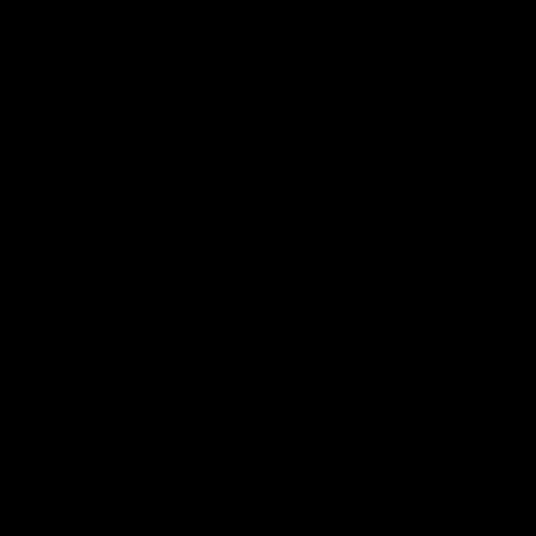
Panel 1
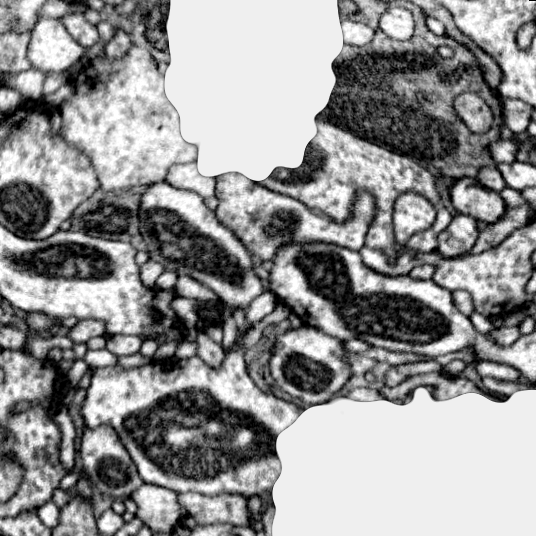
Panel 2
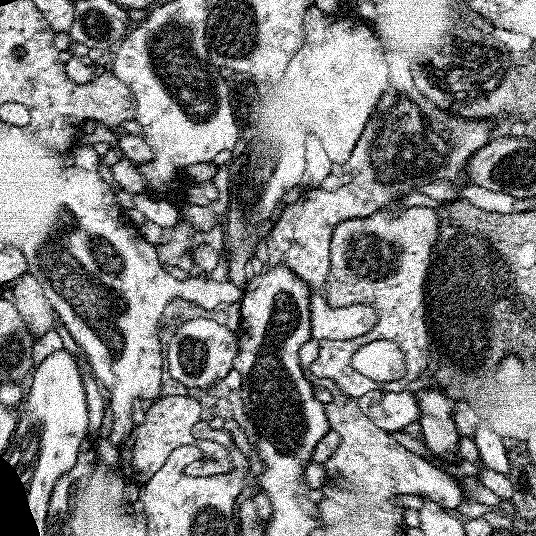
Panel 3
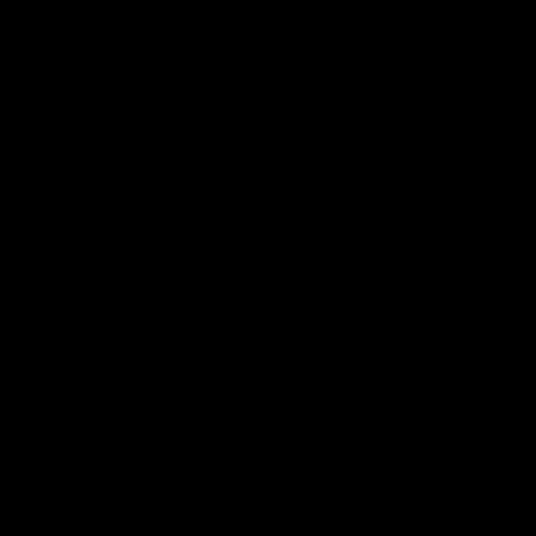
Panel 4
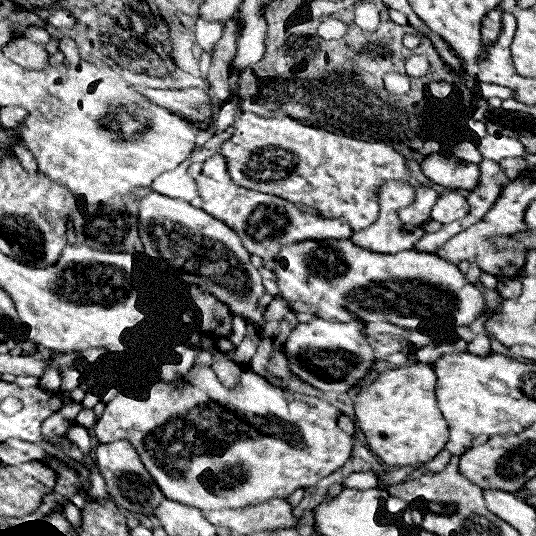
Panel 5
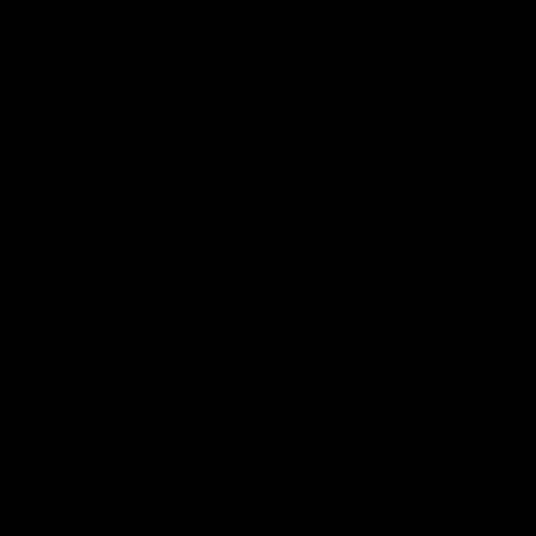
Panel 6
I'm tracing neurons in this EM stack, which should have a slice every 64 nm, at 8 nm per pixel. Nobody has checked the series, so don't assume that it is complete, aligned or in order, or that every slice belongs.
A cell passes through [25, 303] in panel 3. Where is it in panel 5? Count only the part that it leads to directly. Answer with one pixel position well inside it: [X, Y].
[234, 524]

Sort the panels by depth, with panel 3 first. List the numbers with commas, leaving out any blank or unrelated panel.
3, 2, 5

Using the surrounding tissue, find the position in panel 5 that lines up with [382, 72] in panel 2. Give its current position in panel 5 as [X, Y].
[360, 65]

